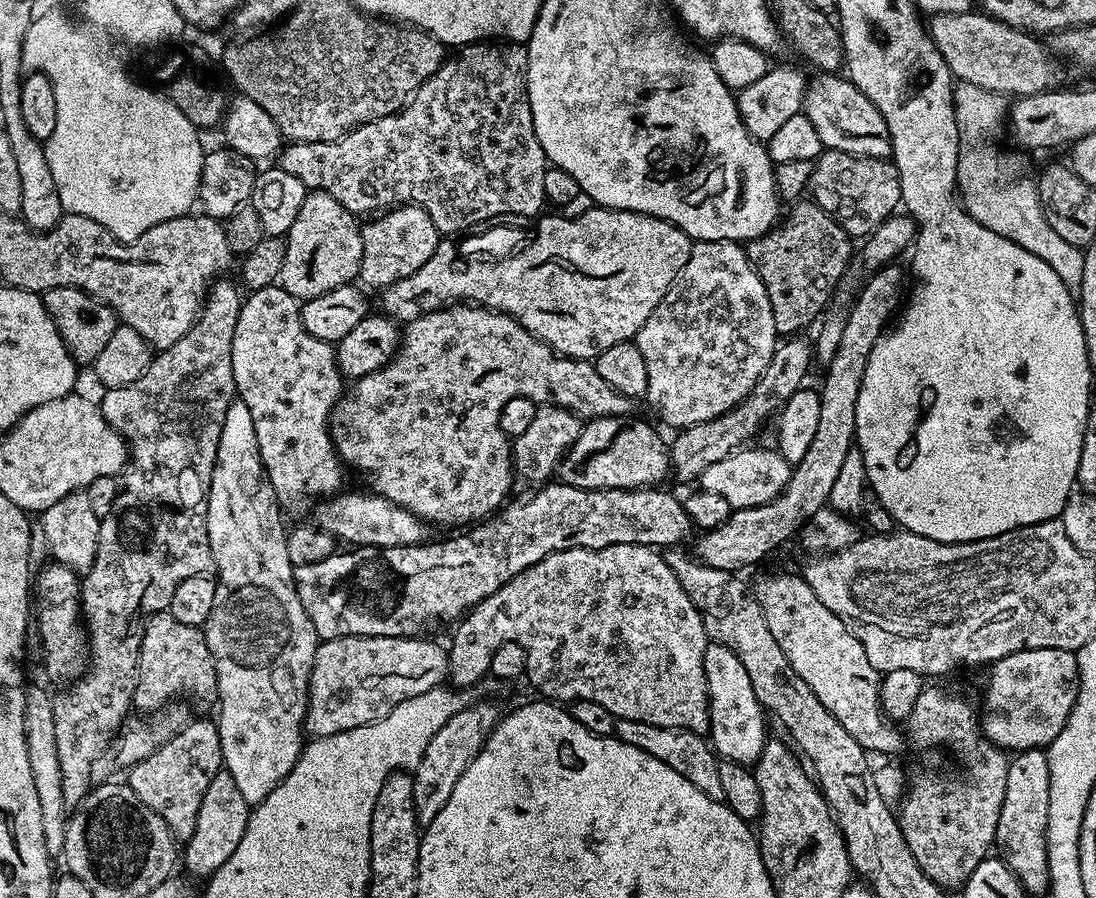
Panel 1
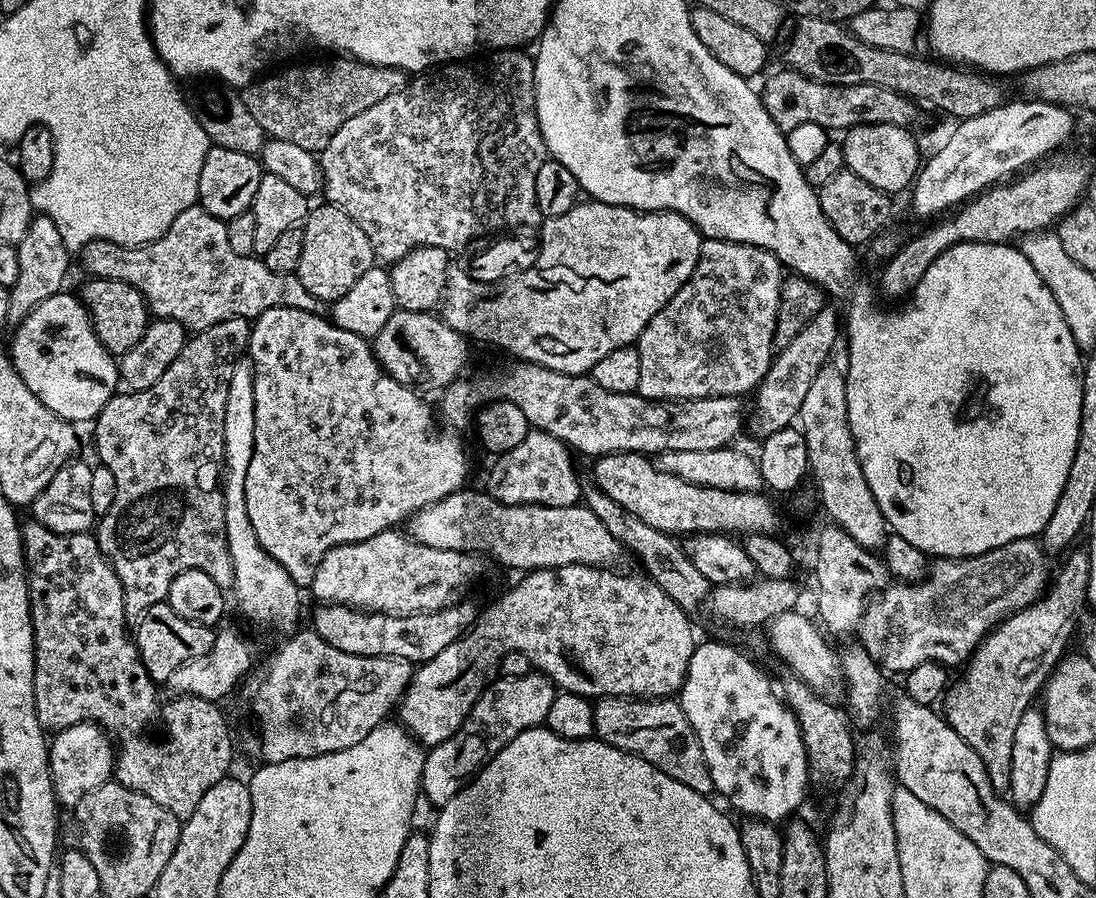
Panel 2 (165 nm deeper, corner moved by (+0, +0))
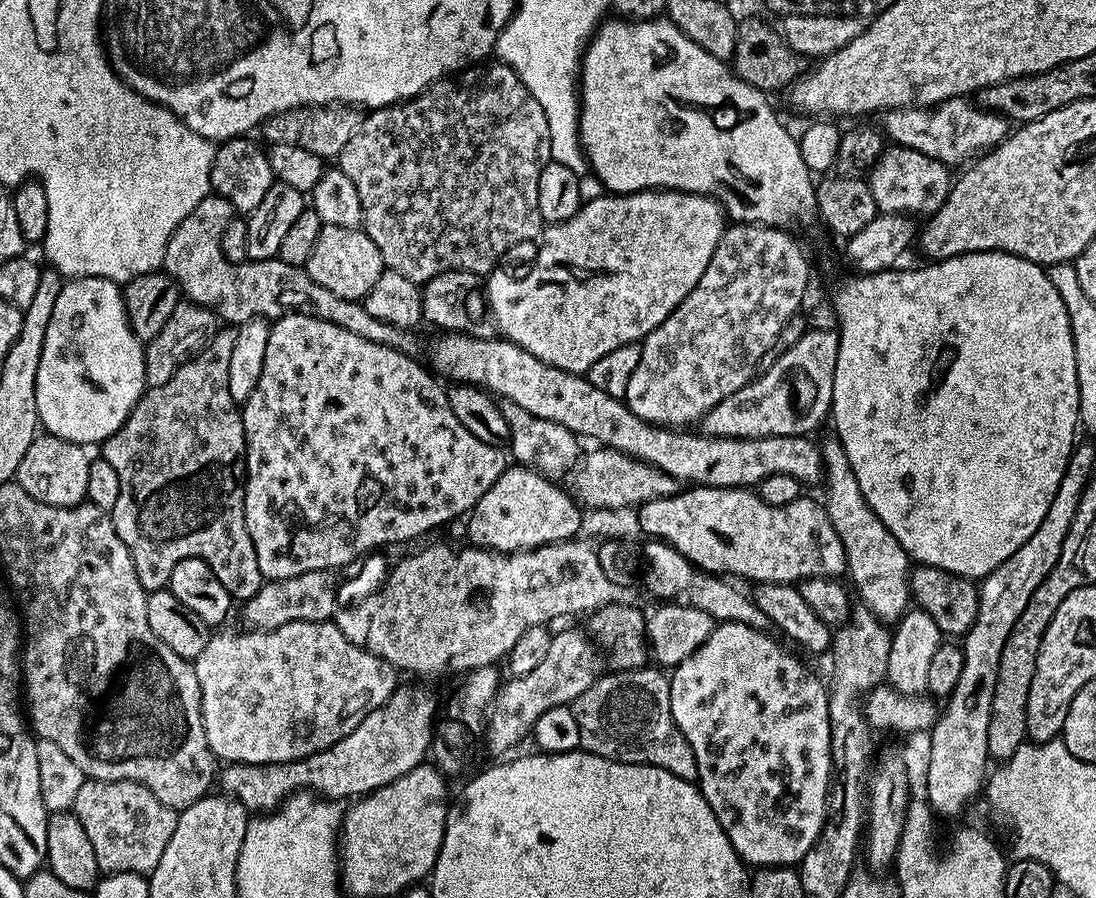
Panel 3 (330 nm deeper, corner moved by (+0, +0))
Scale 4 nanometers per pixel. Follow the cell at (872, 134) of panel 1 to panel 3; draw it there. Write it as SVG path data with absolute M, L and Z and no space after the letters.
M899 146L885 147L866 179L874 194L874 202L881 213L898 212L901 214L931 214L946 202L953 181L948 180L949 165L938 162L913 148Z

